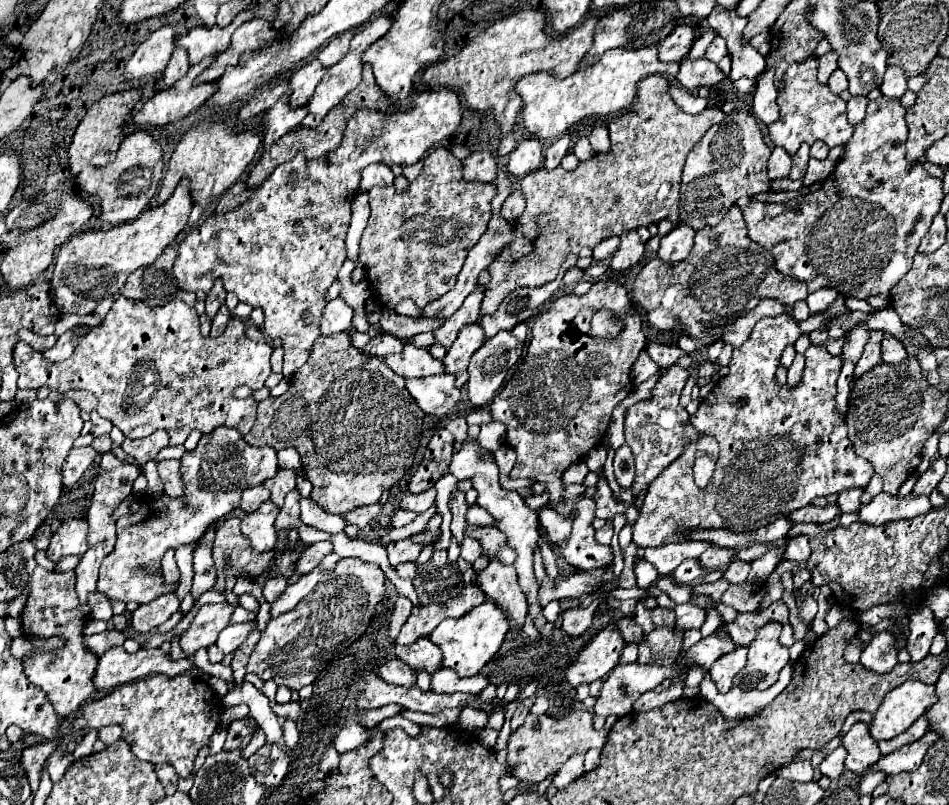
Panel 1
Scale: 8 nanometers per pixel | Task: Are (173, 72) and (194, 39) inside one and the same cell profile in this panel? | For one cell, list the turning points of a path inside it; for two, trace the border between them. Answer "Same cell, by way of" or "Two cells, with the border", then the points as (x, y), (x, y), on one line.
Two cells, with the border (176, 47), (182, 46), (183, 48), (186, 48), (186, 51), (188, 52), (189, 62), (192, 65)

